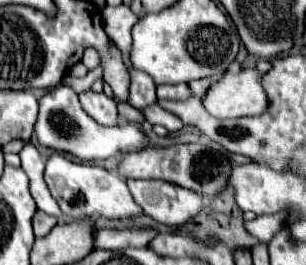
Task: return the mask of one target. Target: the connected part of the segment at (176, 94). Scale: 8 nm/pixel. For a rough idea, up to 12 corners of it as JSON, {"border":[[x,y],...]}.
{"border":[[189,84],[157,86],[157,98],[187,100]]}

